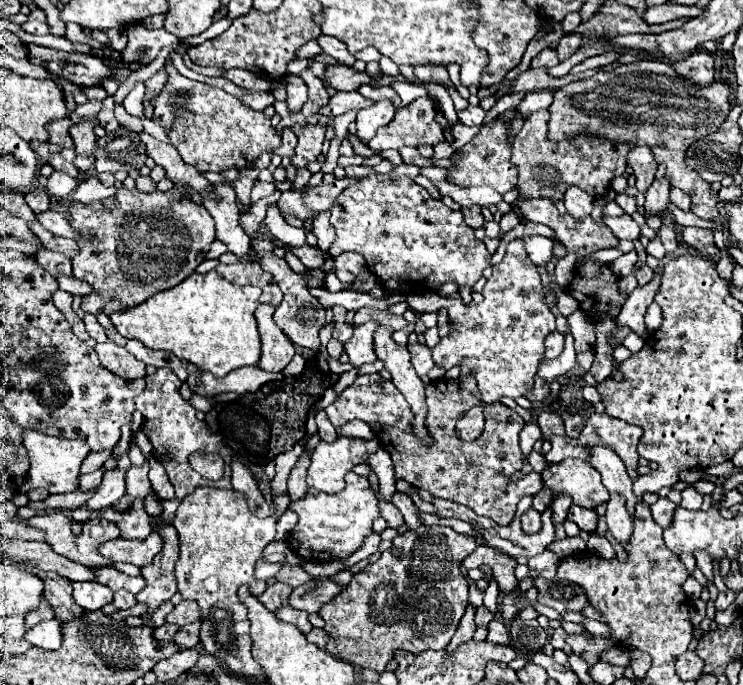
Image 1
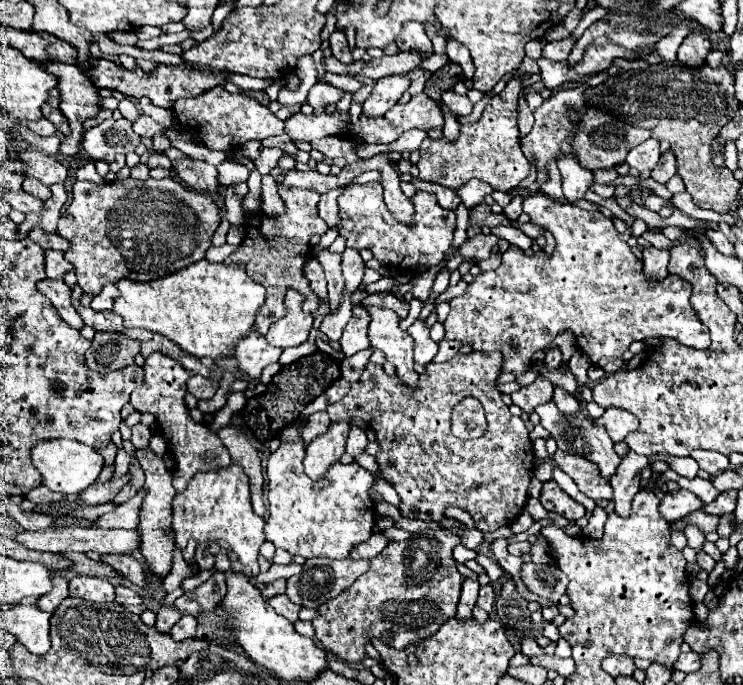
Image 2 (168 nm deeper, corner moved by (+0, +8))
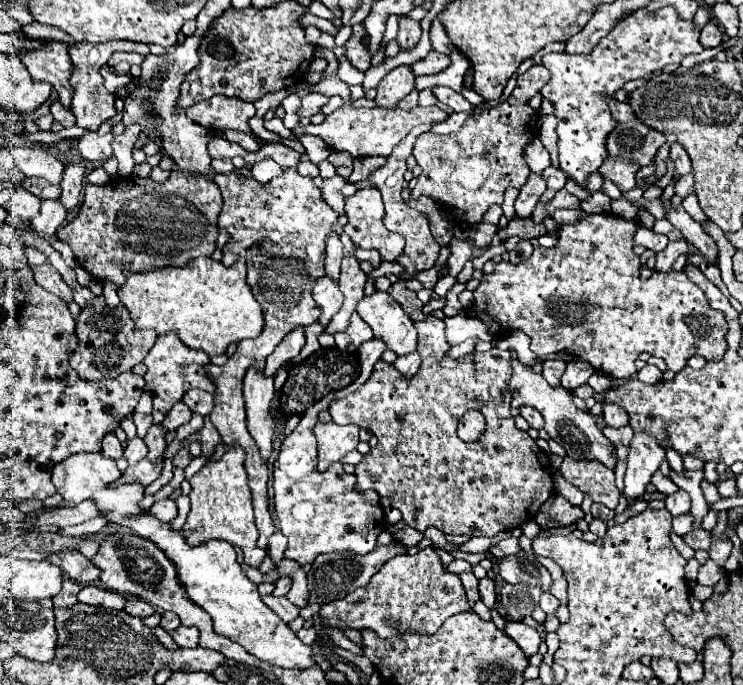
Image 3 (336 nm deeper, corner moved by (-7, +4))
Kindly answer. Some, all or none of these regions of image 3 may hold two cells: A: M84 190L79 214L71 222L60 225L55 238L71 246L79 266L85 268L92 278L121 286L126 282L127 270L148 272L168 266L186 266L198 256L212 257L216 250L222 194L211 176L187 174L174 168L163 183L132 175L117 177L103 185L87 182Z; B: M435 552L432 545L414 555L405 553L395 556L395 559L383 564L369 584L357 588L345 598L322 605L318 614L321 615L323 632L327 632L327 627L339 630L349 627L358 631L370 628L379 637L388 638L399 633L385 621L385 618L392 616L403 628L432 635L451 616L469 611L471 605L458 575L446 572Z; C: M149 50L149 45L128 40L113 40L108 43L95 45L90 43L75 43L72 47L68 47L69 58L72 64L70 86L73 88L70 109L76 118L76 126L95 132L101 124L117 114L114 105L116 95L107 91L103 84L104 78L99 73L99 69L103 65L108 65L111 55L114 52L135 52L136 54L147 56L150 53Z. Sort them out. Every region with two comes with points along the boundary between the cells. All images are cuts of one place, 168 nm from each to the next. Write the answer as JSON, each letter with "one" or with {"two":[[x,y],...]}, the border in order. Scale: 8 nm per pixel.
{"A":"one","B":"one","C":"one"}

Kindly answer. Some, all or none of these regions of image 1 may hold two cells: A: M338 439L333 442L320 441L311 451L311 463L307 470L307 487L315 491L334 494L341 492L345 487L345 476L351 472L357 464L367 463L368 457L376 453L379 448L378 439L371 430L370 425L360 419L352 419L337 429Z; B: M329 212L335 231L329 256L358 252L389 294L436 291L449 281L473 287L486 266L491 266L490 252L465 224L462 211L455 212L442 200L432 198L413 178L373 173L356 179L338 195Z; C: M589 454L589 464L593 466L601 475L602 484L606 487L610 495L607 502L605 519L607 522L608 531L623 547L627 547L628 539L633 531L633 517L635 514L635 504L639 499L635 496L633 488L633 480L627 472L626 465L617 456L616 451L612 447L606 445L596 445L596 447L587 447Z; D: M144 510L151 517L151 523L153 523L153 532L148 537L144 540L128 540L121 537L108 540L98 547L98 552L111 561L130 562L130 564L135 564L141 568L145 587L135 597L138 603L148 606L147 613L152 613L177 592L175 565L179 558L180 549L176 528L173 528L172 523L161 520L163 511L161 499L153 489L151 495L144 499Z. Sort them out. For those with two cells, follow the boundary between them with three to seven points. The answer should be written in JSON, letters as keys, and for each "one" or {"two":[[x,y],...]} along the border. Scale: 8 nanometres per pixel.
{"A":{"two":[[338,436],[344,435],[361,439],[375,438]]},"B":"one","C":{"two":[[611,493],[618,493],[626,501],[625,507],[632,517]]},"D":{"two":[[153,531],[156,532],[163,543],[151,559],[151,562],[141,569]]}}

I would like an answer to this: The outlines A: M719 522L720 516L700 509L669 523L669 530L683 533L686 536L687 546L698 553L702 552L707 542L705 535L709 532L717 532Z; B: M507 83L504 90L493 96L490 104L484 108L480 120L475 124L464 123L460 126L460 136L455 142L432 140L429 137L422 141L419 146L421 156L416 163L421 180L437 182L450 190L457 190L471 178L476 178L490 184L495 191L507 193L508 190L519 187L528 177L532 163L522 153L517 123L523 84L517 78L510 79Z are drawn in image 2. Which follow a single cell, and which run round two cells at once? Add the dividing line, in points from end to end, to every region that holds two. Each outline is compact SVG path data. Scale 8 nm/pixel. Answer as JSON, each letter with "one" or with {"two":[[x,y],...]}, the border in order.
{"A":{"two":[[683,532],[692,524],[705,534]]},"B":"one"}

